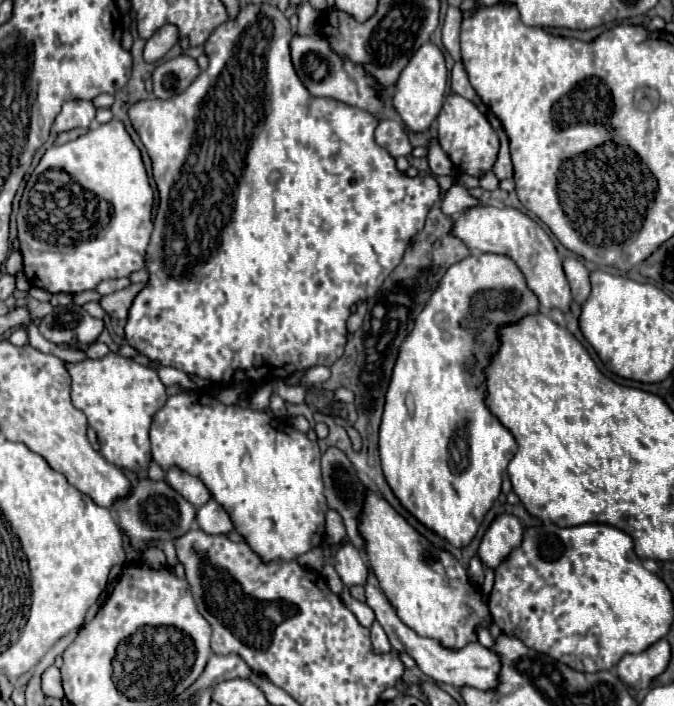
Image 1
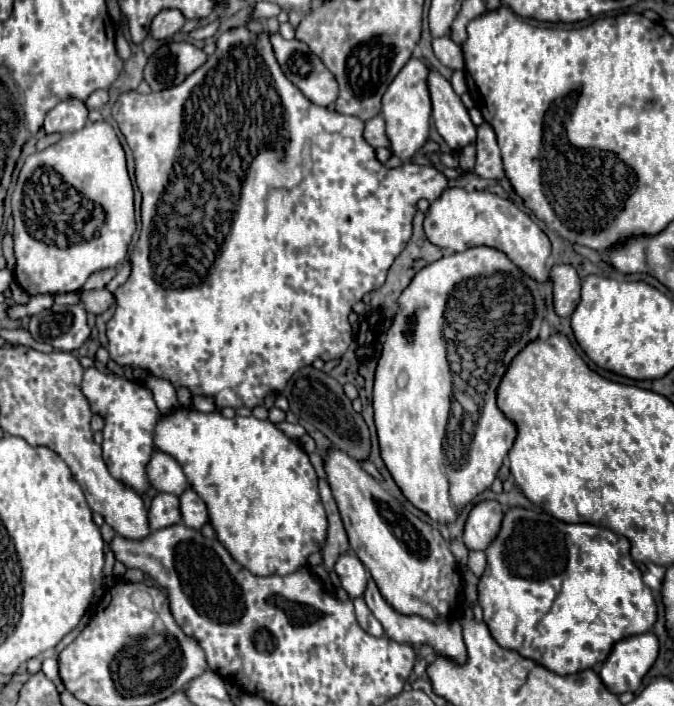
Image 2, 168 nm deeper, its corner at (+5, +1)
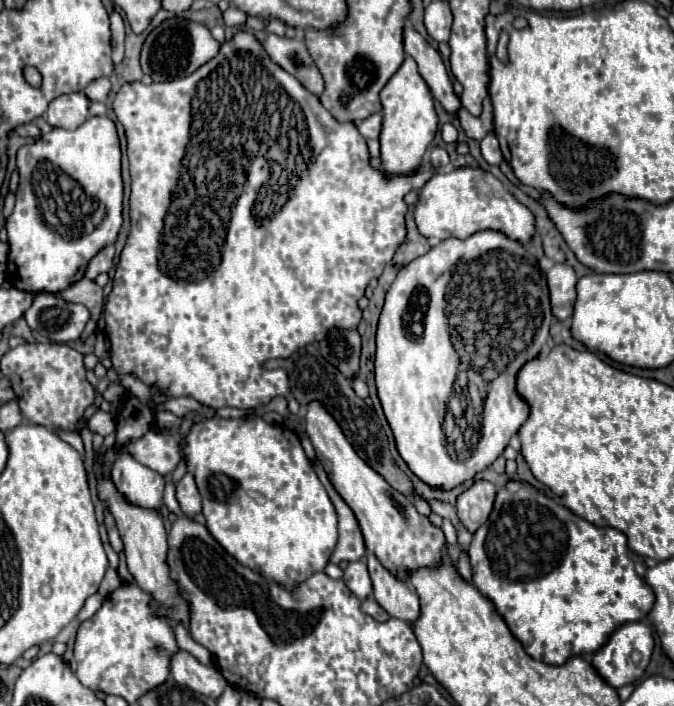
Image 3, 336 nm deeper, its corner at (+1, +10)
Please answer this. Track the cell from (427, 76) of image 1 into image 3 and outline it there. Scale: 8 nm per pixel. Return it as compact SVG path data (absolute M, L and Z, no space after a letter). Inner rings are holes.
M405 56L401 68L381 90L383 104L383 128L381 128L381 172L385 178L415 174L423 162L423 154L437 132L437 114L433 106L433 94L421 78L417 64L411 56Z

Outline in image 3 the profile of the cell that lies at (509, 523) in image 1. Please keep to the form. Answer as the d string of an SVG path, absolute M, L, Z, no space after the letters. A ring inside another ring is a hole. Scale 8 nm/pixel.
M475 480L471 488L457 496L457 516L469 532L475 532L489 518L495 502L495 492L497 488L491 482Z

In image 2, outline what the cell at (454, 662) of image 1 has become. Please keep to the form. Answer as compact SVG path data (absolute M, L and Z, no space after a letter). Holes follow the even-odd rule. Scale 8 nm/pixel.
M369 579L369 585L365 589L365 603L367 607L371 609L371 613L379 619L379 623L383 625L385 629L385 635L397 643L403 643L403 645L411 645L411 647L421 647L421 645L429 645L433 647L433 653L435 657L445 657L449 659L451 663L465 663L467 659L467 647L465 647L465 641L463 641L463 629L461 629L461 623L451 619L451 621L439 621L439 623L431 623L423 617L417 617L417 615L411 615L411 617L405 617L405 615L399 615L397 611L393 611L385 599L381 597L377 585L373 583L373 579Z

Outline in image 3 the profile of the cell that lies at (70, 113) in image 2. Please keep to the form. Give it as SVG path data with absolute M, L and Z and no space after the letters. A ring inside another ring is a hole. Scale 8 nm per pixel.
M83 92L63 94L55 98L47 108L47 124L75 130L89 118L89 100Z

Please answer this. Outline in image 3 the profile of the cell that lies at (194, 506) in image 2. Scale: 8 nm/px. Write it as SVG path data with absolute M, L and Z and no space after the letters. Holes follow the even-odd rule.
M187 472L187 474L179 480L177 492L179 492L179 506L181 506L181 510L183 510L187 516L193 516L193 514L201 512L201 496L199 496L199 492L197 492L193 474Z

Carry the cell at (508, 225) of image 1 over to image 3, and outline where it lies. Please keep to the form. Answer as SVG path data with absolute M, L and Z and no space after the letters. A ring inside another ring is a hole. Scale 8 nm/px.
M461 166L461 168L453 168L451 172L437 172L433 174L433 178L429 178L429 182L425 182L425 186L419 192L419 200L413 212L417 230L427 236L427 238L439 238L445 240L449 236L453 238L467 238L479 230L499 230L503 234L507 234L513 240L519 240L521 244L527 244L535 232L535 218L533 214L515 200L515 196L511 192L505 190L505 186L491 174L485 172L481 168L469 168L469 166Z

